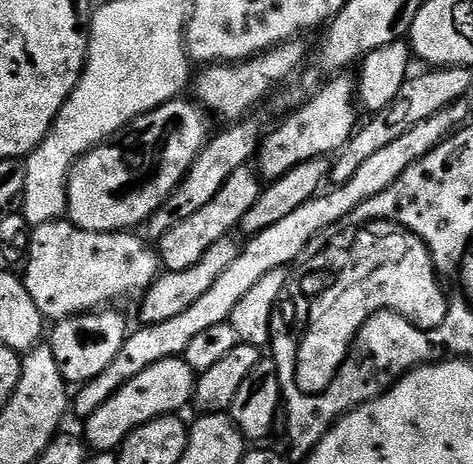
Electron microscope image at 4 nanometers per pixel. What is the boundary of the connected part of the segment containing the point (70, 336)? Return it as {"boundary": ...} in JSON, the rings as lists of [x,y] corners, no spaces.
{"boundary":[[[100,309],[89,311],[86,315],[76,315],[73,319],[61,319],[49,331],[49,346],[53,349],[53,357],[57,357],[57,369],[61,369],[61,377],[68,385],[82,385],[93,381],[97,373],[101,373],[121,353],[121,345],[128,337],[127,319],[119,309]]]}

